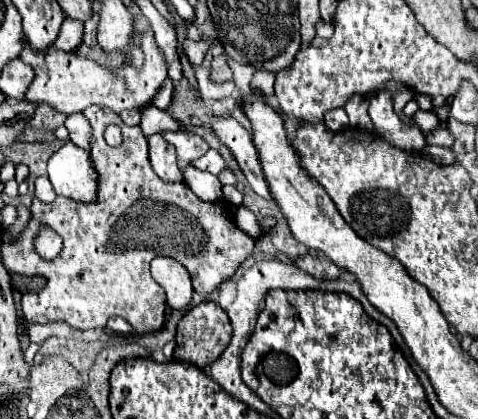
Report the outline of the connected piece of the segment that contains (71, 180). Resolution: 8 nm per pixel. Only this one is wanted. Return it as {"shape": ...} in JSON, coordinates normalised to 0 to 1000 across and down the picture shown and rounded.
{"shape":[[[138,337],[100,384],[100,422],[121,465],[188,480],[201,465],[201,408],[188,389],[188,365]]]}

